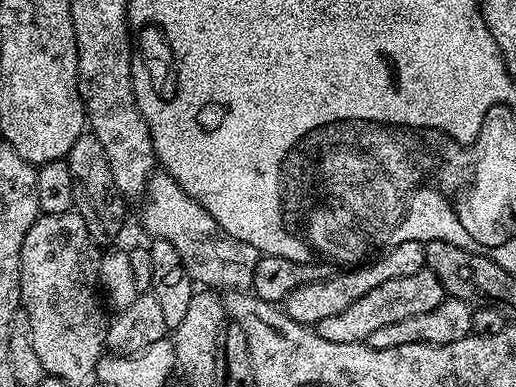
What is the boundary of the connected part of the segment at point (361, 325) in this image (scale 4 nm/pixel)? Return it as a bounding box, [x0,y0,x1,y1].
[314,269,446,344]

